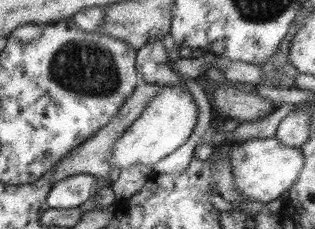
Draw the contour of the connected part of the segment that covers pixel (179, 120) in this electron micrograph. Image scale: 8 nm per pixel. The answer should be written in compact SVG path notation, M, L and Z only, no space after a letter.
M161 86L141 116L125 129L123 136L119 136L119 140L115 142L109 165L117 170L139 163L153 167L179 147L184 146L197 125L197 115L197 105L190 91L179 87Z

